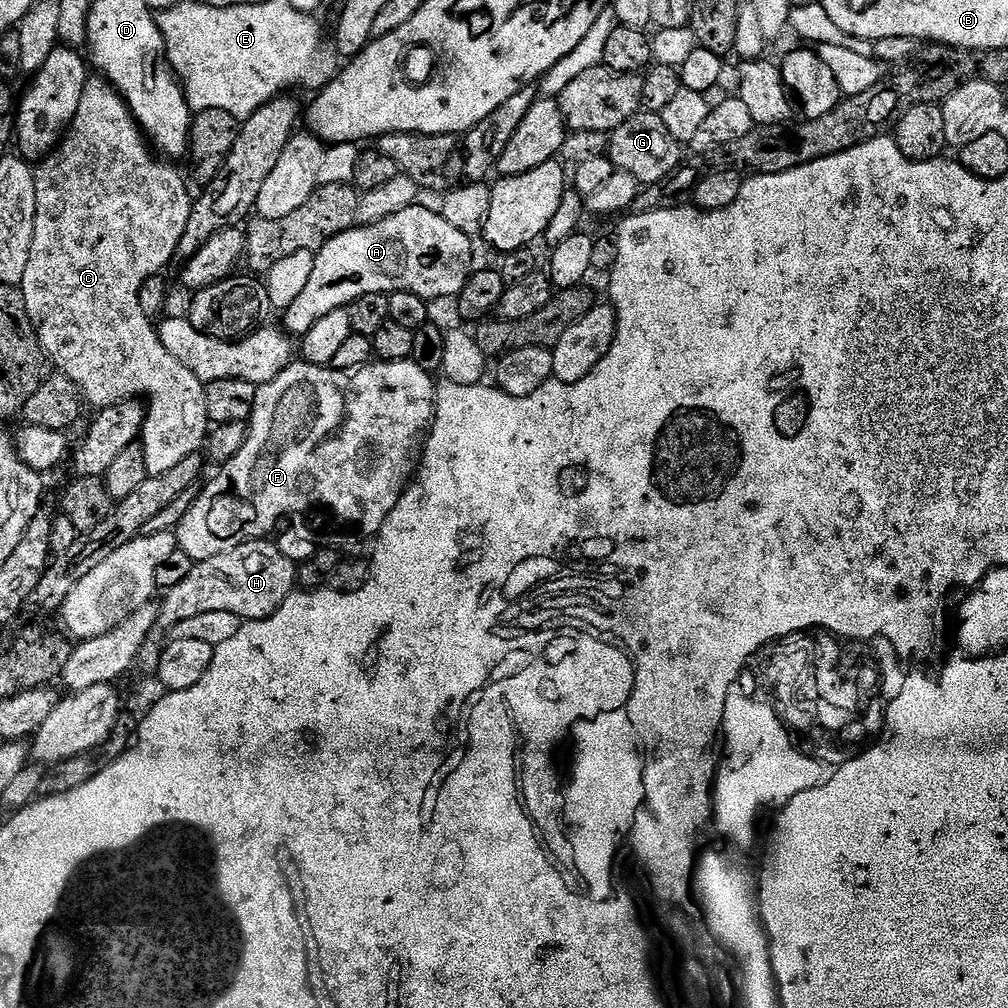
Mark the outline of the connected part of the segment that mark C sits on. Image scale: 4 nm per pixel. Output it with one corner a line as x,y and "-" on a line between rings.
89,78
78,112
63,139
35,169
34,238
30,242
26,274
18,285
51,367
53,364
59,375
70,378
80,389
81,397
93,404
93,409
149,396
142,431
149,476
166,474
182,458
200,452
210,431
205,381
186,370
162,346
153,317
147,316
138,303
142,282
165,271
163,268
171,262
172,255
179,253
186,222
190,222
194,196
188,193
189,181
185,177
184,181
172,164
175,163
161,158
150,147
144,129
133,118
124,97
107,80

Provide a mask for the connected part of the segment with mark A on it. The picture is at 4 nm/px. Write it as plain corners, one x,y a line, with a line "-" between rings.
413,206
406,210
398,210
398,214
390,214
382,222
351,228
330,238
330,242
321,246
316,253
314,270
306,282
306,287
302,289
302,294
298,294
298,298
294,298
294,302
290,302
290,306
283,309
283,331
289,337
302,338
318,318
326,318
326,314
334,310
347,308
358,298
362,298
362,294
409,292
418,294
423,300
429,302
440,300
443,296
449,298
459,296
474,268
473,241
466,234
462,234
462,230
454,230
454,226
450,226
450,222
446,222
446,218
442,218
435,207
420,207

